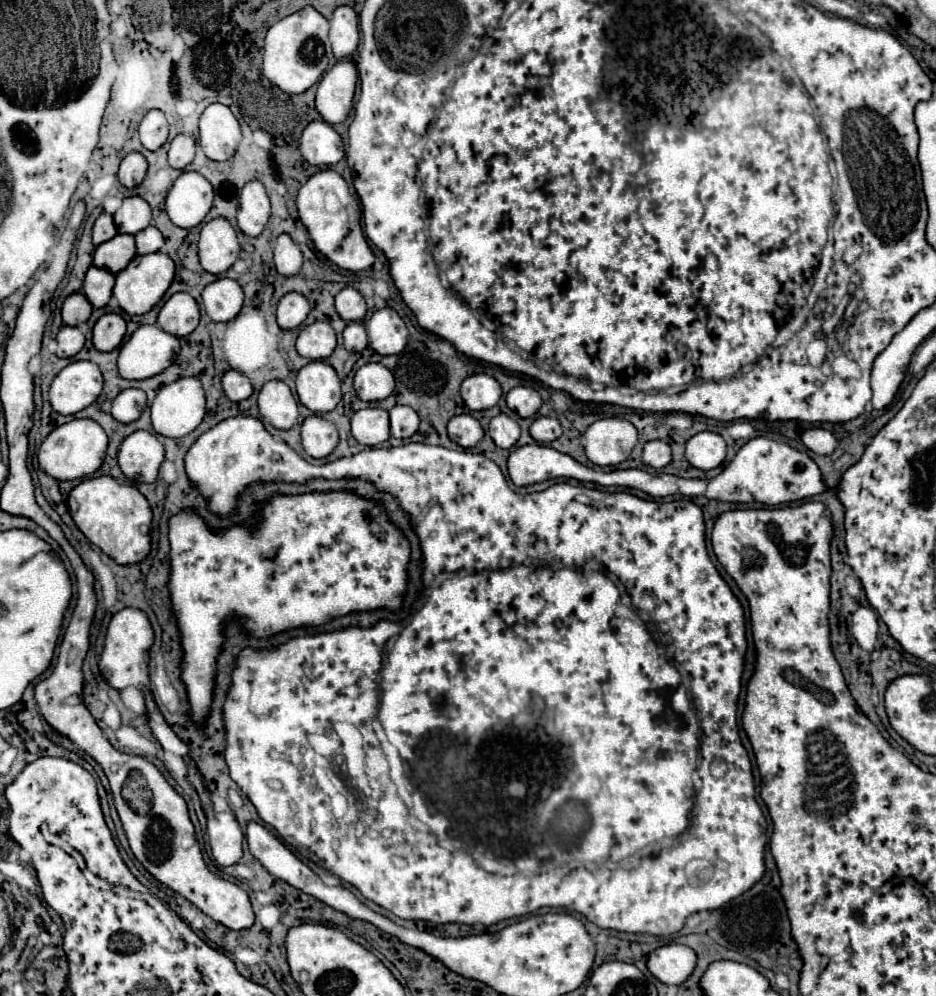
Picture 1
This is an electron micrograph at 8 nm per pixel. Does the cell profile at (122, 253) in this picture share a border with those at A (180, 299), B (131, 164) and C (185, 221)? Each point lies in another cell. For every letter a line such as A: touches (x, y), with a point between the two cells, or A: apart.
A: apart
B: apart
C: apart

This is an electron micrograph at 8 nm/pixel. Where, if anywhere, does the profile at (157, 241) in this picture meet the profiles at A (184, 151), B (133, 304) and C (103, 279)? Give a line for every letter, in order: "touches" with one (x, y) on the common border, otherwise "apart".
A: apart
B: touches (148, 253)
C: apart

